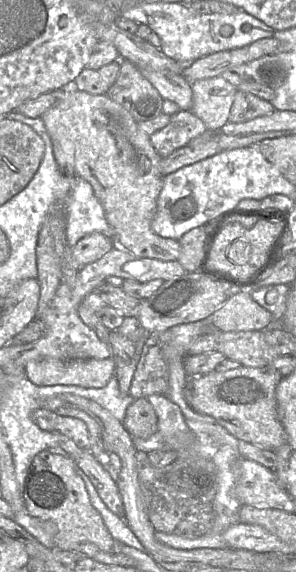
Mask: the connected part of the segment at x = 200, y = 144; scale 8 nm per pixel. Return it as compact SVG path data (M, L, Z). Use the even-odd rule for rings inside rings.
M207 129L184 147L177 149L170 156L162 158L160 163L161 175L165 177L182 167L211 157L220 151L221 149L216 141L216 132Z

